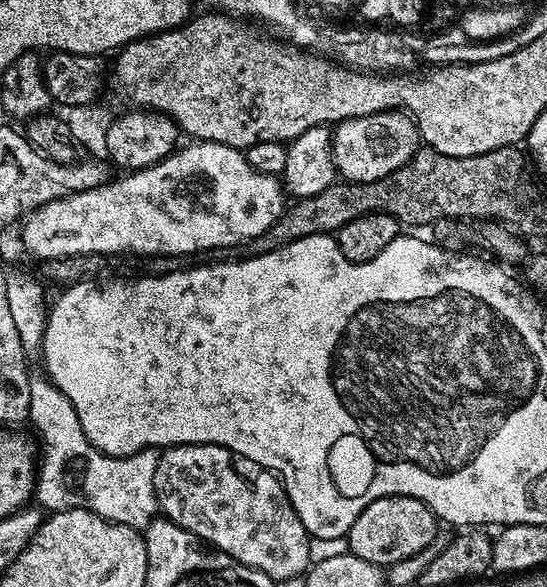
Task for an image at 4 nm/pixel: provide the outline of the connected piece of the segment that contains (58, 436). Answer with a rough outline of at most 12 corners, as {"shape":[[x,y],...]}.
{"shape":[[29,384],[43,439],[33,493],[146,530],[159,512],[156,449],[110,456],[73,402]]}

